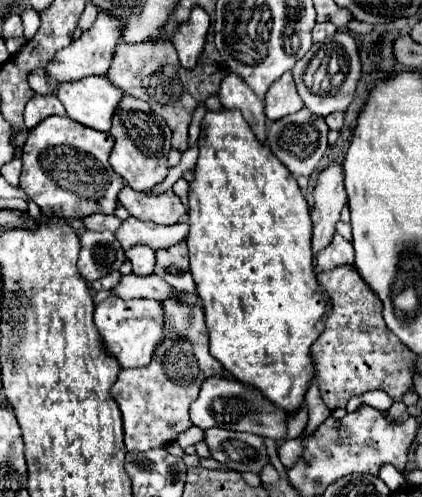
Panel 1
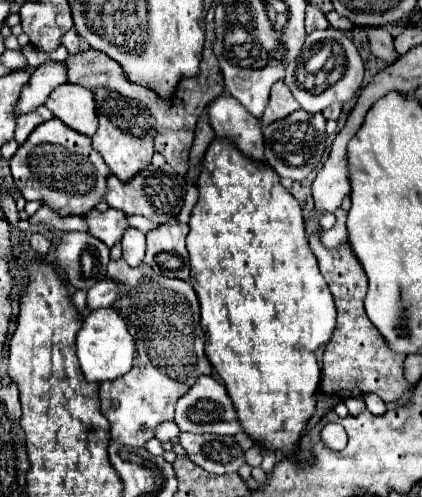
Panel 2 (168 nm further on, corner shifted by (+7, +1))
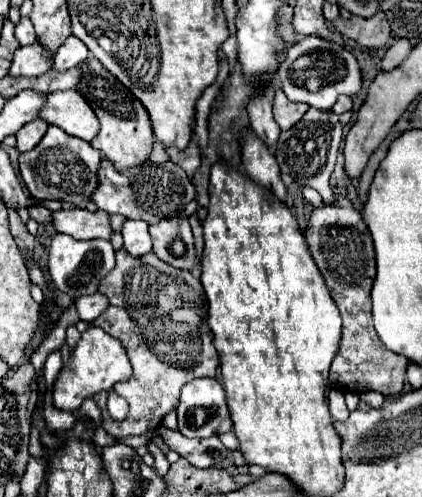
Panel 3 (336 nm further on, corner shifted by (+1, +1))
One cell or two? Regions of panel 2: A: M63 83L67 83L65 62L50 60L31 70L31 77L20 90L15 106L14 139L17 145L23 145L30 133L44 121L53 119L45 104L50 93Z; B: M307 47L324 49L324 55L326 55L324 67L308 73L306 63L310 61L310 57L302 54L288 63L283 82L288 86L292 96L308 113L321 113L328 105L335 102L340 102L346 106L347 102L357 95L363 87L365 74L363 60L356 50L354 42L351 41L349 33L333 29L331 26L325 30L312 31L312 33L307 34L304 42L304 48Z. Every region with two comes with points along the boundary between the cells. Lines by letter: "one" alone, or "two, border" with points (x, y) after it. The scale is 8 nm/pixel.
A: two, border (44, 105), (41, 104), (30, 112), (17, 116)
B: one

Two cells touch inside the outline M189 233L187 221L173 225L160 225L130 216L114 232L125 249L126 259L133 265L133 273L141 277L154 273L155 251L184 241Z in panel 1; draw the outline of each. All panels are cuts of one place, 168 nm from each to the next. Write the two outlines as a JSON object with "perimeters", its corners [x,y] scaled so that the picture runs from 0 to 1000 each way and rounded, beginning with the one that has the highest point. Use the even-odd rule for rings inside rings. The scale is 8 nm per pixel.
{"perimeters":[[[[308,435],[270,467],[287,495],[301,505],[320,493],[344,493],[358,503],[391,501],[436,485],[448,469],[443,445],[410,453],[379,453],[334,445]]],[[[320,493],[296,505],[299,521],[315,533],[315,549],[334,557],[353,555],[365,549],[370,535],[367,505],[344,493]]]]}

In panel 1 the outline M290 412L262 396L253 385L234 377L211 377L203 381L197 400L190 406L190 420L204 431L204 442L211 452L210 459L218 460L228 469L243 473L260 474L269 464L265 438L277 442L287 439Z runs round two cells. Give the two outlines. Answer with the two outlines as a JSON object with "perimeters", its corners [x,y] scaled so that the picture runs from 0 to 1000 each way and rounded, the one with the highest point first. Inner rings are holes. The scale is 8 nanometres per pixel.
{"perimeters":[[[[500,759],[481,767],[467,805],[450,817],[450,845],[481,867],[517,859],[559,869],[585,869],[656,889],[680,883],[680,853],[687,829],[621,797],[600,775],[581,773],[555,759]]],[[[505,859],[483,867],[483,889],[500,909],[498,924],[569,952],[616,954],[640,932],[628,879],[607,873]]]]}

